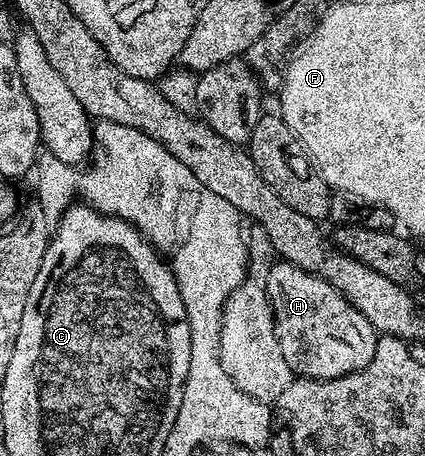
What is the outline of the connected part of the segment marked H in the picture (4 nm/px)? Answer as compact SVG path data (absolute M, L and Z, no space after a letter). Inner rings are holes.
M277 261L267 273L265 288L269 294L269 304L273 306L273 320L277 323L277 336L280 348L283 349L283 357L287 357L287 365L298 376L310 379L343 377L347 373L363 369L375 357L378 331L371 325L371 321L367 321L367 317L363 317L363 313L359 313L359 309L351 305L351 301L347 301L347 297L340 295L320 275Z

